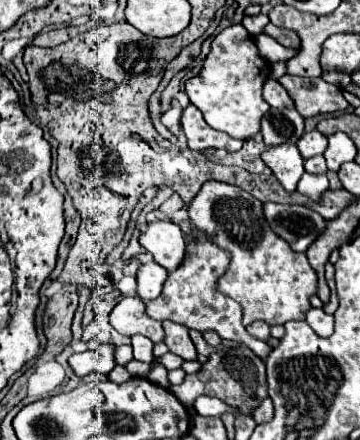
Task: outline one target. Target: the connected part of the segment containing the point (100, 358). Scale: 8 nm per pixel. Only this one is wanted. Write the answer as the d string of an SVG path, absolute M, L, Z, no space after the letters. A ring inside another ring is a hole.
M104 344L96 350L86 350L82 354L72 354L68 360L72 372L80 378L84 378L90 372L102 372L108 374L116 362L114 362L114 346Z

